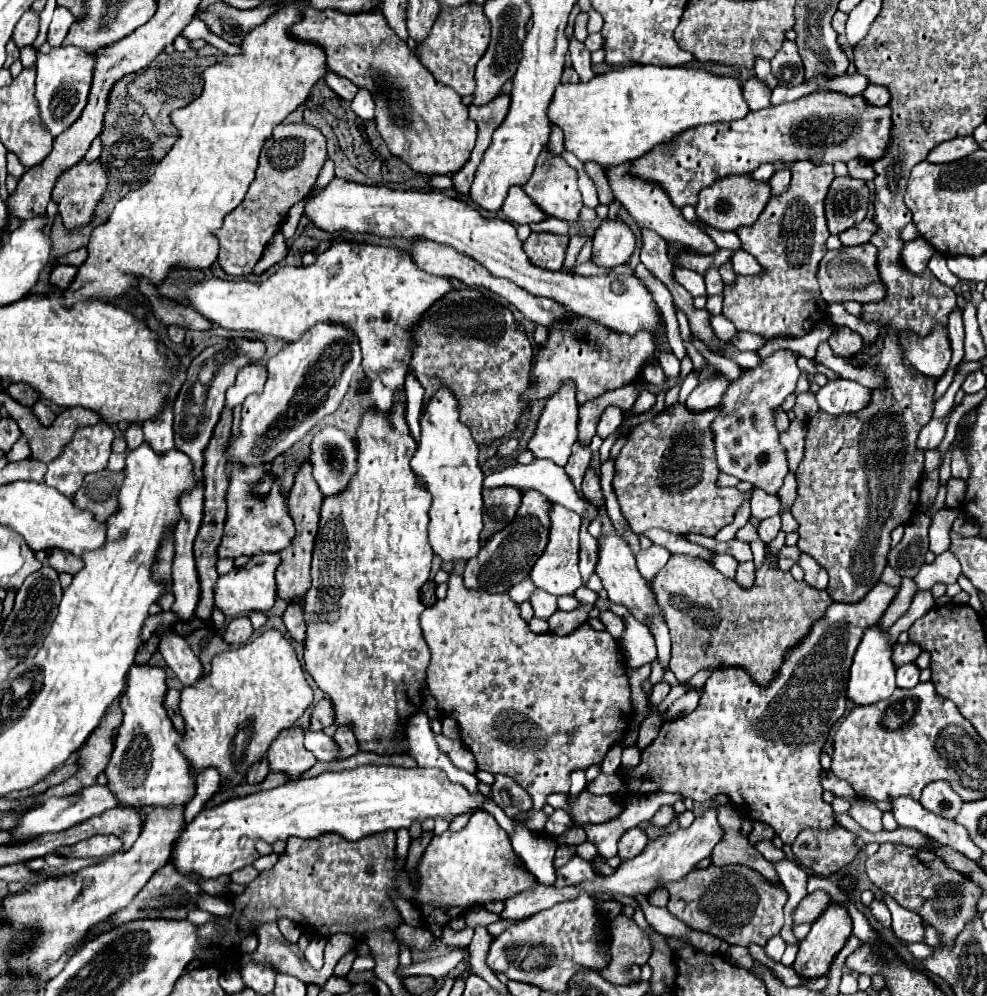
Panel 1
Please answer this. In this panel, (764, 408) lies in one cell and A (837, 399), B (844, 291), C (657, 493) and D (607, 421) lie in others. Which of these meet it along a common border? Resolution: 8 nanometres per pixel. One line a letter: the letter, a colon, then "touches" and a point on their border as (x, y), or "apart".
A: apart
B: apart
C: touches (714, 440)
D: apart

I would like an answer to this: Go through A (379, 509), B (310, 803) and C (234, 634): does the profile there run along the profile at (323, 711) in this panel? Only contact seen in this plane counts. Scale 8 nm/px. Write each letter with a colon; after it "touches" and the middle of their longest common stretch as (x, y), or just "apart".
A: touches (333, 707)
B: apart
C: apart

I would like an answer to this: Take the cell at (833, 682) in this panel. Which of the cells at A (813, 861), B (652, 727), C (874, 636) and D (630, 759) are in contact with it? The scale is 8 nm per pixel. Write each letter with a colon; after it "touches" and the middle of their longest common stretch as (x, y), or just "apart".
A: touches (812, 829)
B: touches (655, 737)
C: touches (853, 657)
D: touches (636, 764)

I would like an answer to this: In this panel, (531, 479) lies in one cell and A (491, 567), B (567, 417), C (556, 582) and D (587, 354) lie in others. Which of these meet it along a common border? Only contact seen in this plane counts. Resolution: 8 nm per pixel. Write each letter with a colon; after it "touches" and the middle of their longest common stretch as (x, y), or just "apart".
A: touches (540, 493)
B: touches (551, 460)
C: touches (568, 509)
D: apart

